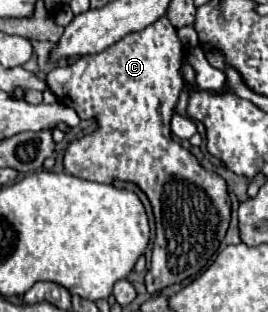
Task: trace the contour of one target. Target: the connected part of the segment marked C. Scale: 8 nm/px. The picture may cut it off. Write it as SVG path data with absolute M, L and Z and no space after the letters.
M163 16L155 24L149 24L139 32L123 36L119 42L115 42L99 54L83 56L75 64L55 68L47 74L47 86L57 96L57 102L73 108L81 120L95 118L99 126L91 136L85 136L69 144L65 152L65 170L83 180L113 182L117 178L133 182L147 194L153 206L157 234L151 268L145 276L145 286L149 294L155 294L165 286L183 282L185 278L199 274L217 254L219 244L225 238L225 232L231 222L231 200L227 196L229 192L225 180L205 170L197 162L197 158L179 142L173 142L171 136L171 116L183 90L179 74L181 58L183 44L177 38L177 32L171 26L169 18Z

